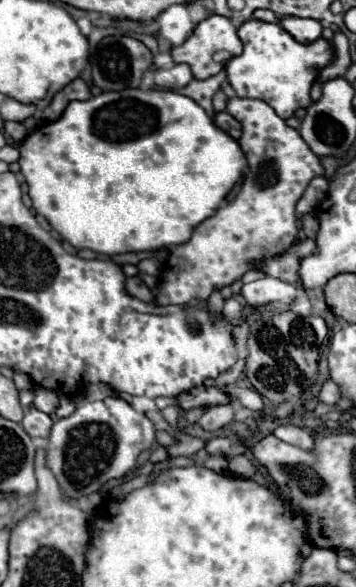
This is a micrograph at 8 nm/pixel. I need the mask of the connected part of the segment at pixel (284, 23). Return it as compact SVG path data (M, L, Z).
M282 18L280 26L300 44L312 44L322 34L320 22L312 18Z

